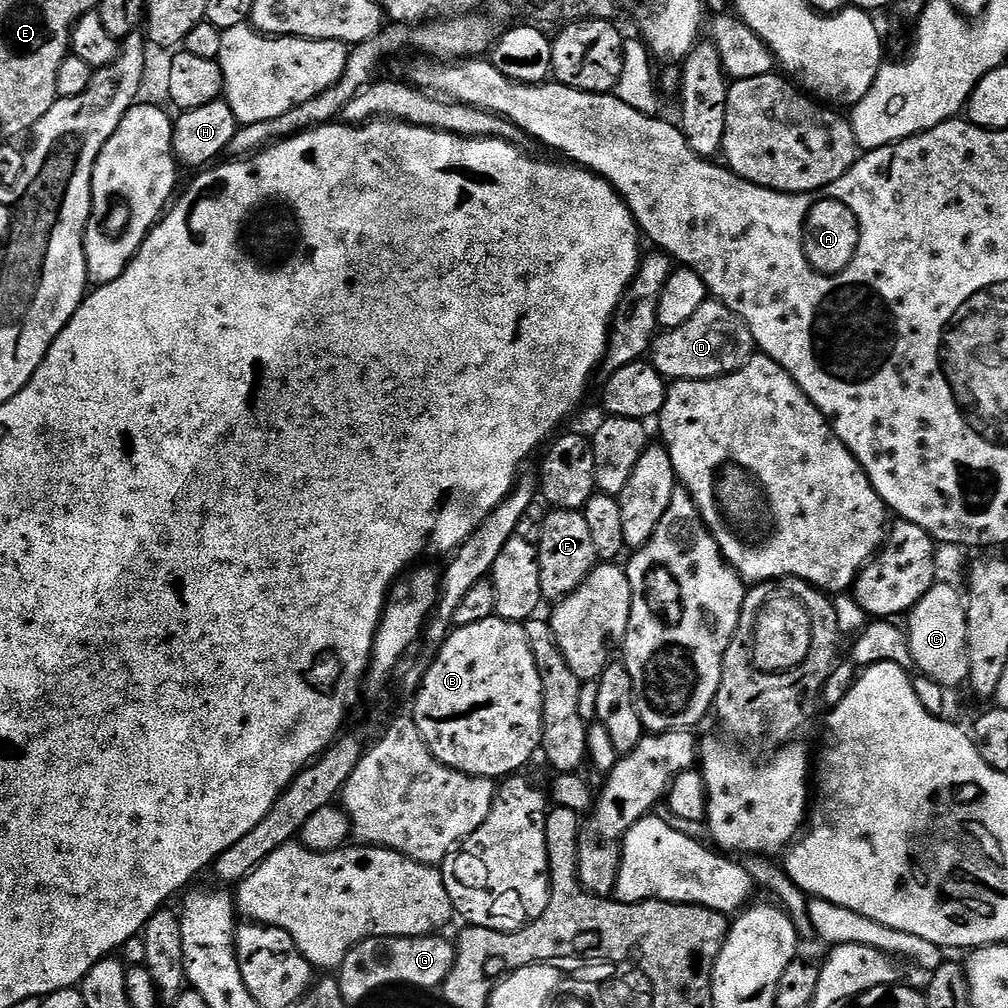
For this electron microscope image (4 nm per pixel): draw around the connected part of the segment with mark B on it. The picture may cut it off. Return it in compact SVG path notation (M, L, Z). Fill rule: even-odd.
M494 615L486 618L486 622L474 622L474 626L462 626L448 633L448 640L440 648L436 659L428 665L426 678L420 684L420 689L415 692L416 712L414 719L426 746L432 752L432 757L446 766L450 766L459 772L465 772L471 776L481 776L487 780L499 781L501 778L515 776L532 760L532 755L541 751L542 745L542 678L538 674L538 666L534 662L534 654L530 650L530 638L526 638L526 630L523 624L515 624L504 620L501 616Z

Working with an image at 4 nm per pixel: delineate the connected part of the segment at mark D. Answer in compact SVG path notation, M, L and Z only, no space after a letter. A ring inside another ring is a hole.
M710 298L702 306L698 306L694 318L690 322L682 322L682 326L661 331L652 342L650 363L660 372L665 381L677 380L715 380L717 376L729 376L731 372L742 370L757 355L754 334L750 334L750 326L734 310L730 310L719 300Z

